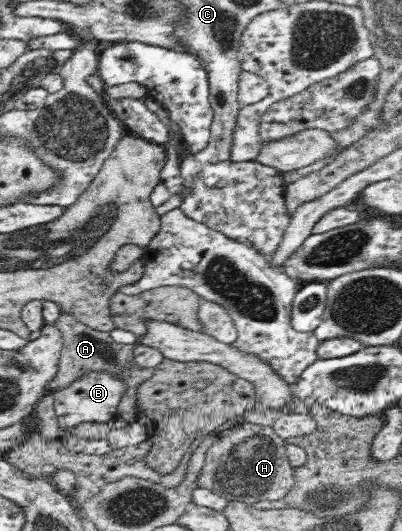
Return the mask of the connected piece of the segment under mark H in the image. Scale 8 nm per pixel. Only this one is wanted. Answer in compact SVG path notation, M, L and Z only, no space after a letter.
M243 422L216 436L198 475L198 487L202 486L214 493L252 505L264 499L280 500L296 483L294 468L286 453L288 443L272 427Z

